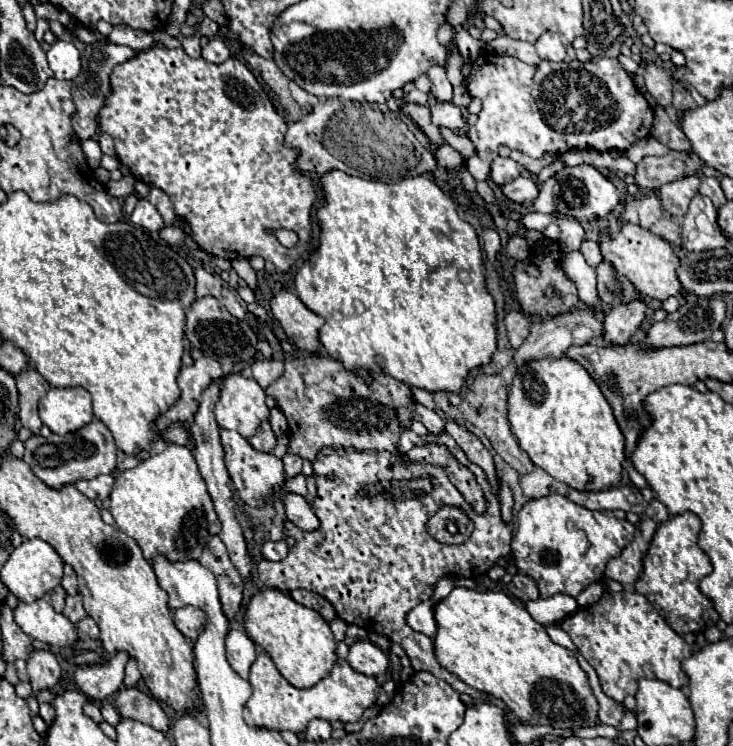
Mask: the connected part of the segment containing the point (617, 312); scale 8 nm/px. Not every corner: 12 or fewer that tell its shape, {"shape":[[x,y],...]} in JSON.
{"shape":[[645,300],[611,308],[603,342],[625,346],[645,318]]}

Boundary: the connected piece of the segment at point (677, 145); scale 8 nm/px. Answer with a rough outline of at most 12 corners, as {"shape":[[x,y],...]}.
{"shape":[[655,108],[651,136],[671,150],[691,150],[681,126]]}

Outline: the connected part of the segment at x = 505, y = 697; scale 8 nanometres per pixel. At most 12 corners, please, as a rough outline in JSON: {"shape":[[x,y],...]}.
{"shape":[[499,590],[433,606],[439,664],[529,726],[599,724],[587,674]]}

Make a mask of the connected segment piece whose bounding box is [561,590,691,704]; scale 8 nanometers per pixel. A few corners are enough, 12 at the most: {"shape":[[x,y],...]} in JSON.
{"shape":[[639,592],[561,628],[619,704],[641,678],[689,684],[691,646]]}

